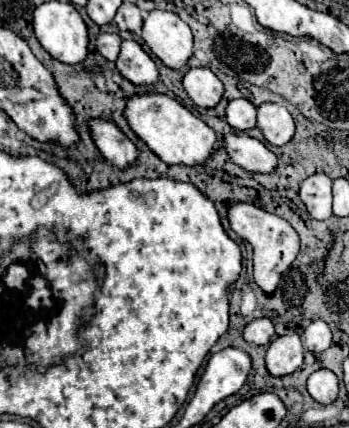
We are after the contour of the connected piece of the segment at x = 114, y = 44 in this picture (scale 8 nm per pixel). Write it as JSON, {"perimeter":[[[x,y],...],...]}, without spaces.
{"perimeter":[[[99,32],[95,38],[95,46],[97,50],[107,58],[107,60],[115,60],[119,54],[119,44],[121,38],[119,34],[111,34],[111,32]]]}

